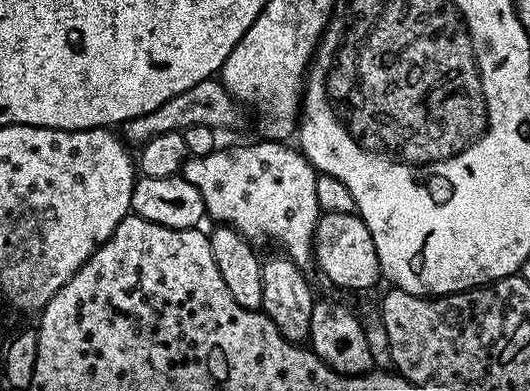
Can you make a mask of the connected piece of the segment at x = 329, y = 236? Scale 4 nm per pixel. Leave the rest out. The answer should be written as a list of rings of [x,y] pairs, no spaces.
[[[358,212],[328,213],[320,216],[315,228],[313,261],[319,269],[343,289],[371,289],[381,281],[381,270],[377,259],[377,247],[373,247],[373,235]]]

